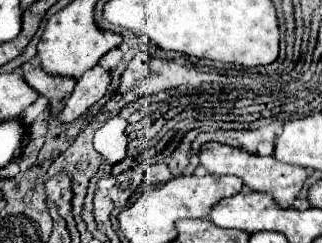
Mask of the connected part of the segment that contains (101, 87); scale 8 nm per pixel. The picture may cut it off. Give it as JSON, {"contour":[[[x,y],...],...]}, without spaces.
{"contour":[[[97,64],[97,68],[91,68],[89,72],[85,72],[85,76],[81,76],[81,80],[77,80],[75,92],[71,94],[71,98],[67,100],[63,112],[57,118],[61,122],[73,122],[89,106],[93,106],[99,98],[105,96],[109,84],[111,84],[111,72],[103,70]]]}

